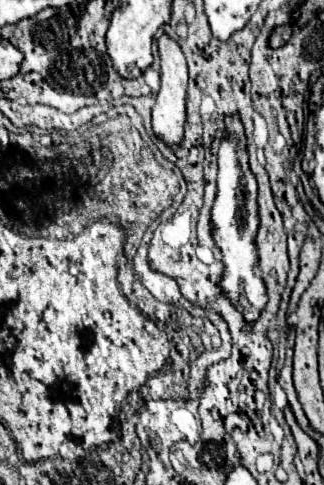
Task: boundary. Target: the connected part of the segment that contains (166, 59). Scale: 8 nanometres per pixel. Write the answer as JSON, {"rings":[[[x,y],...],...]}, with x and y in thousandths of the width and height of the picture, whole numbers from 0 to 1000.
{"rings":[[[515,70],[491,78],[497,115],[497,181],[485,190],[485,210],[472,219],[472,272],[522,301],[546,301],[565,285],[571,256],[571,190],[577,190],[577,128],[559,95]]]}

